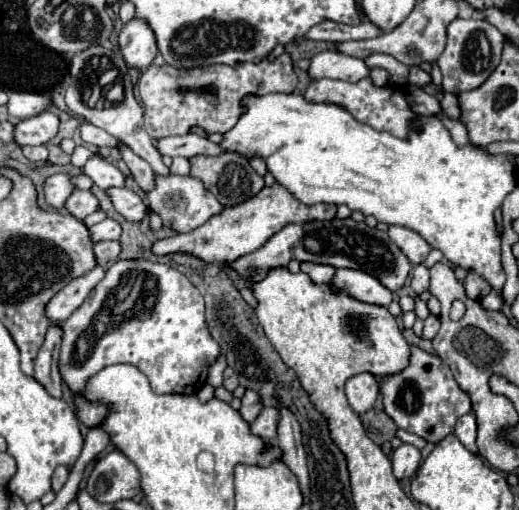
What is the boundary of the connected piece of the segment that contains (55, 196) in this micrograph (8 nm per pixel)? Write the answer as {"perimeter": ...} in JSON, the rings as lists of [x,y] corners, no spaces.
{"perimeter":[[[57,173],[57,175],[51,175],[51,177],[45,179],[43,191],[45,191],[45,201],[47,201],[49,207],[53,207],[53,209],[63,209],[65,199],[67,199],[67,197],[71,195],[71,191],[73,191],[73,185],[71,185],[67,173]]]}

